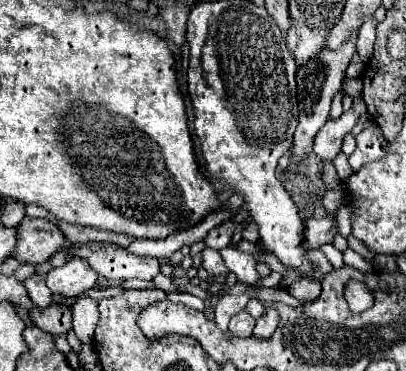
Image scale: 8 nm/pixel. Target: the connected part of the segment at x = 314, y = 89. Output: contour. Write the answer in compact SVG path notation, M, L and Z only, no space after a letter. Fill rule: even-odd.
M352 30L352 36L336 50L330 48L322 48L322 52L314 58L310 58L306 64L298 66L296 70L296 90L298 90L298 108L300 108L300 116L298 116L298 128L294 134L294 144L292 144L292 162L298 164L304 158L304 148L312 148L314 136L318 134L318 130L326 124L328 120L328 112L330 112L330 102L334 98L334 94L340 90L342 80L344 80L344 72L350 64L350 60L356 54L356 40L358 40L358 30Z

